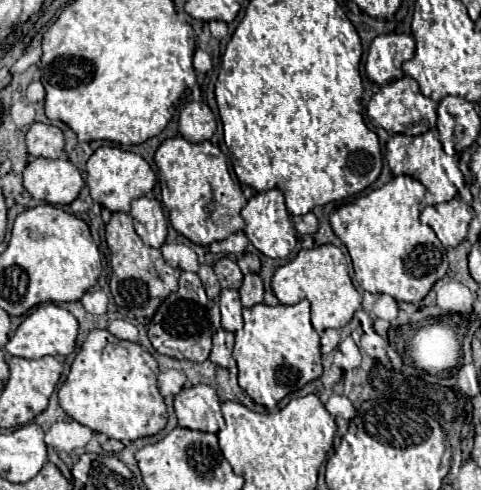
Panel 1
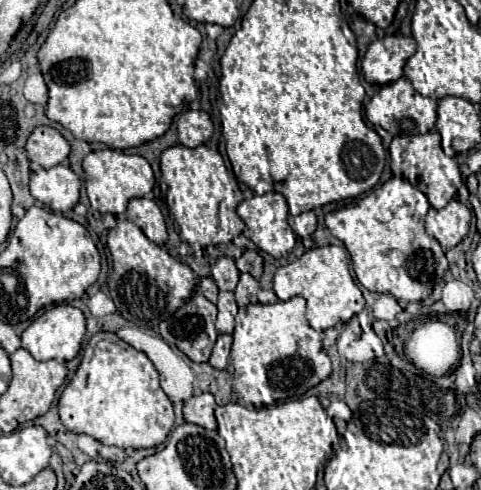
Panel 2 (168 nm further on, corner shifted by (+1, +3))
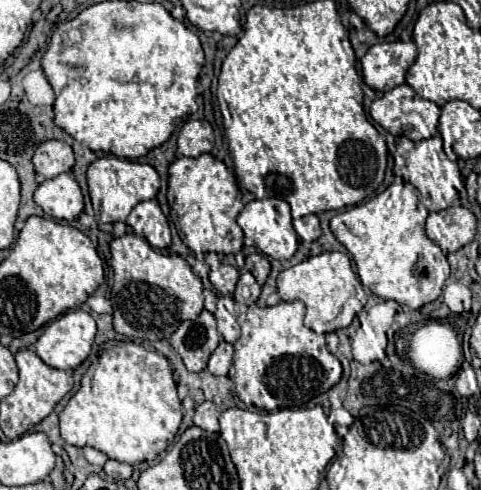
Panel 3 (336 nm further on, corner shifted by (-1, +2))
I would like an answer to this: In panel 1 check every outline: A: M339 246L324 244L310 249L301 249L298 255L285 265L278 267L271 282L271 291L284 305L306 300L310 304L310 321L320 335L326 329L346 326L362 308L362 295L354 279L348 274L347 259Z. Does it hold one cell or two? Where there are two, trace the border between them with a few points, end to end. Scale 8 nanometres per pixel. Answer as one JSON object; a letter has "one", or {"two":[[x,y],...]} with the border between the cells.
{"A":"one"}

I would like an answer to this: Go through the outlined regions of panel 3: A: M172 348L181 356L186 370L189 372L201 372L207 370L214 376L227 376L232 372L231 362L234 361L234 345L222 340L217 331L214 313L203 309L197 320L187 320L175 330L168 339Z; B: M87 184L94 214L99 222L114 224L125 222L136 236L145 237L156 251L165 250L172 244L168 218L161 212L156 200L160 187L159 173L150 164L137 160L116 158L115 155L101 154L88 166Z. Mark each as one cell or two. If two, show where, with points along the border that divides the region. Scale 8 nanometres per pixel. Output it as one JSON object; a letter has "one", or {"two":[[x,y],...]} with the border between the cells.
{"A":{"two":[[220,338],[216,348],[208,357],[206,369]]},"B":{"two":[[155,199],[151,198],[140,201],[130,211],[125,218],[125,222]]}}

